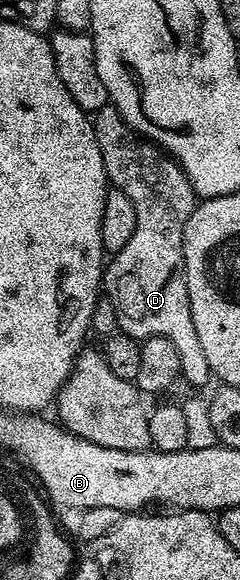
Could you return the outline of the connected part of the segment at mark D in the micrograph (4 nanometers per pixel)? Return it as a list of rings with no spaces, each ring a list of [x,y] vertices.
[[[106,107],[94,114],[96,137],[98,146],[102,150],[102,162],[106,166],[108,183],[111,187],[122,190],[126,198],[130,198],[134,206],[134,235],[122,250],[118,250],[107,261],[103,291],[113,303],[116,311],[116,327],[125,336],[133,336],[141,342],[149,336],[165,336],[174,342],[174,350],[180,355],[180,370],[183,383],[193,384],[200,388],[207,380],[213,379],[210,366],[206,362],[206,353],[202,351],[202,342],[198,342],[198,330],[194,330],[194,318],[190,314],[190,298],[186,290],[184,277],[184,231],[186,218],[195,210],[198,197],[186,174],[180,169],[179,164],[157,144],[139,136],[131,126],[125,122],[114,107]]]

